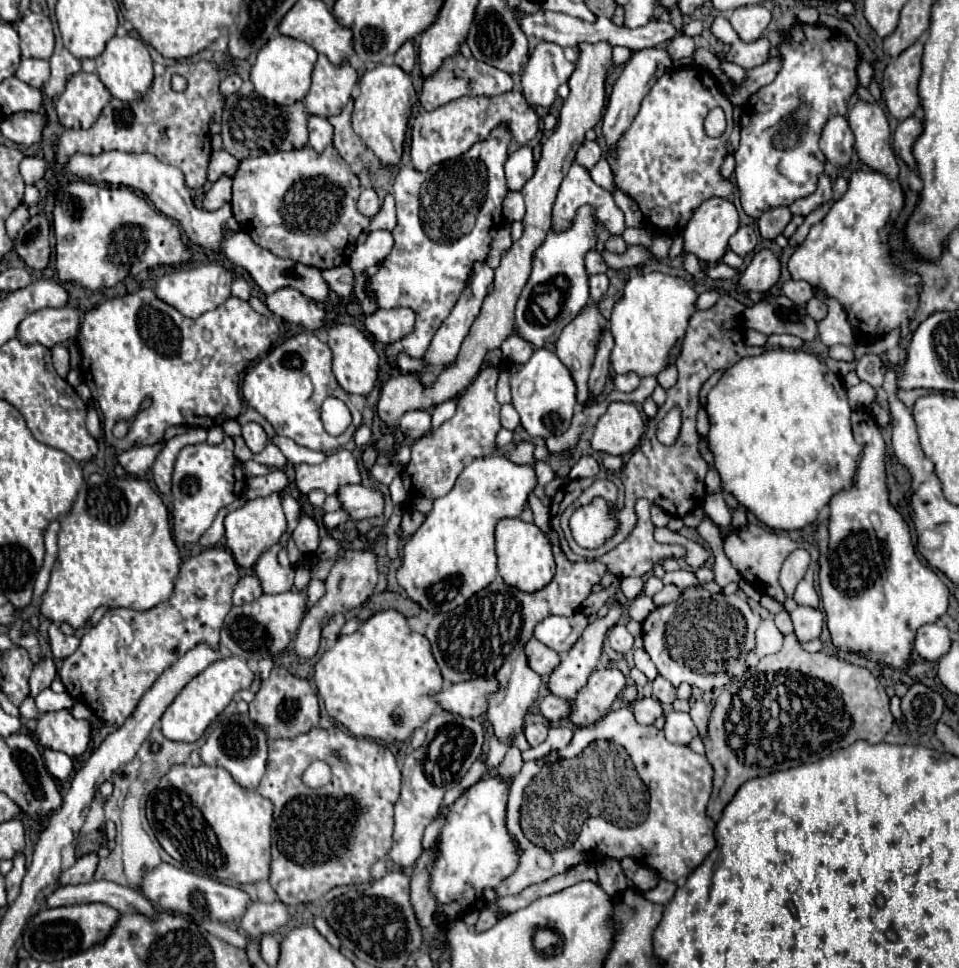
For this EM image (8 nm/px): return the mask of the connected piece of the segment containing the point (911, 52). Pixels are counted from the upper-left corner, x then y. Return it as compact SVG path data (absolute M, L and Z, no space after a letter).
M917 41L907 47L899 57L895 57L883 73L883 99L889 113L897 121L913 115L915 107L919 105L917 83L921 75L921 55L923 43Z

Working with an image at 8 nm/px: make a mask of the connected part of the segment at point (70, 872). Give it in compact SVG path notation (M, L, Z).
M87 853L75 861L73 867L63 871L61 883L89 883L93 881L93 873L97 869L99 855L97 853Z

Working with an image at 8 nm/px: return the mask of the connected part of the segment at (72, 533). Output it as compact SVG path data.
M91 475L85 487L79 491L71 511L61 517L59 553L51 569L49 587L41 597L41 613L53 623L69 623L71 627L79 629L101 605L147 611L169 599L179 563L181 555L173 543L167 507L151 485L137 477L107 479L103 475Z

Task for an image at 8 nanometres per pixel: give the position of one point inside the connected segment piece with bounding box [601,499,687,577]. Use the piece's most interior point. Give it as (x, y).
(636, 556)

